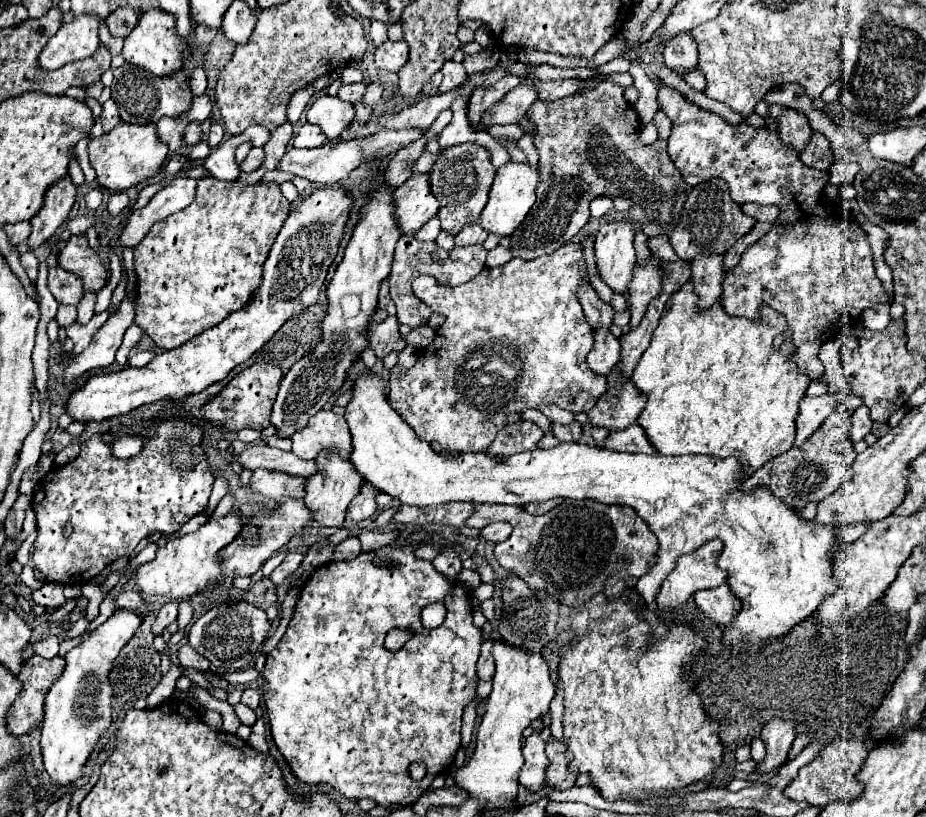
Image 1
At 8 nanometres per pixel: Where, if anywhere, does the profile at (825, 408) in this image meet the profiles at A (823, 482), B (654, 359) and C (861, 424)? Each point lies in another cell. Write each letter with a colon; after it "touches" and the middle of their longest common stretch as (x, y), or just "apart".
A: touches (819, 427)
B: touches (795, 420)
C: apart

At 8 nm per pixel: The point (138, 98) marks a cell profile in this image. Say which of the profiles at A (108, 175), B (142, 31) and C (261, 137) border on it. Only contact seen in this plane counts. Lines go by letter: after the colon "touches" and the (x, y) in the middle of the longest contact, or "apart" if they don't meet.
A: touches (138, 123)
B: touches (150, 71)
C: apart

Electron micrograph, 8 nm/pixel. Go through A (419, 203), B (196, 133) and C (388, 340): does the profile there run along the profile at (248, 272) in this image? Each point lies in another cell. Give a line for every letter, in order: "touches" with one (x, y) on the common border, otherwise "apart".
A: apart
B: apart
C: apart

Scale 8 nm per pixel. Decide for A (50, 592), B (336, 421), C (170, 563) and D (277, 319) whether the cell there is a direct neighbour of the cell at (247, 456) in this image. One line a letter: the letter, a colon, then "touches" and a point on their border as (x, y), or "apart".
A: apart
B: touches (301, 457)
C: apart
D: apart

